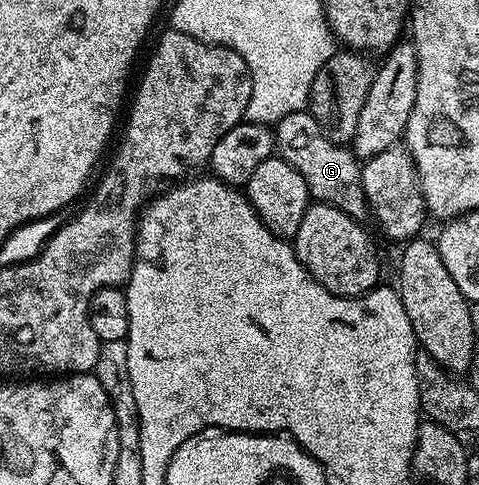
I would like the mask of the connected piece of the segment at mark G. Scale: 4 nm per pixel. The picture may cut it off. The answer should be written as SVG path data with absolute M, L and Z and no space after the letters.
M309 110L288 114L273 125L272 131L276 155L297 170L300 178L304 178L311 201L330 204L359 222L370 216L370 207L364 194L362 164L358 157L347 145L335 144L330 140Z

